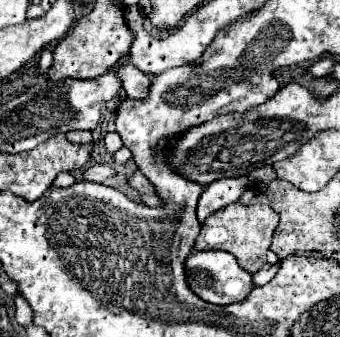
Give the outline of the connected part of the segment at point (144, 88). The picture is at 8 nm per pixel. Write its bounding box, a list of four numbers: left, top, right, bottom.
[108,56,150,98]

